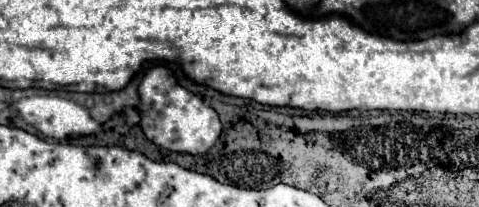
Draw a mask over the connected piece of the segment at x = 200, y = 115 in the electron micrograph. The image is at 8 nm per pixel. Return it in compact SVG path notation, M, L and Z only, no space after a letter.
M153 65L143 73L143 79L139 83L139 115L141 115L141 129L145 133L145 137L149 141L153 141L155 145L167 149L167 151L177 151L177 153L205 153L213 147L213 143L219 139L221 135L221 121L215 113L213 107L209 107L199 95L191 93L189 89L185 89L183 85L179 85L179 79L175 77L175 73L167 67L167 65Z

